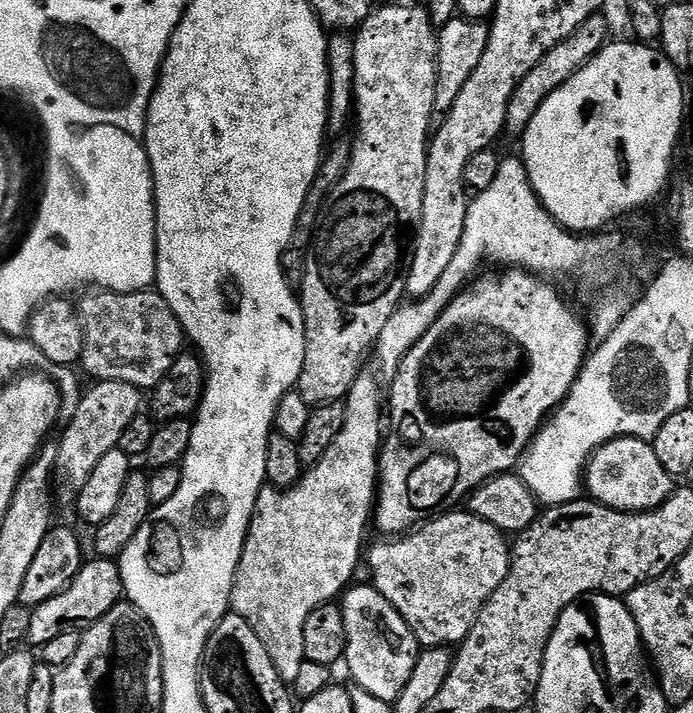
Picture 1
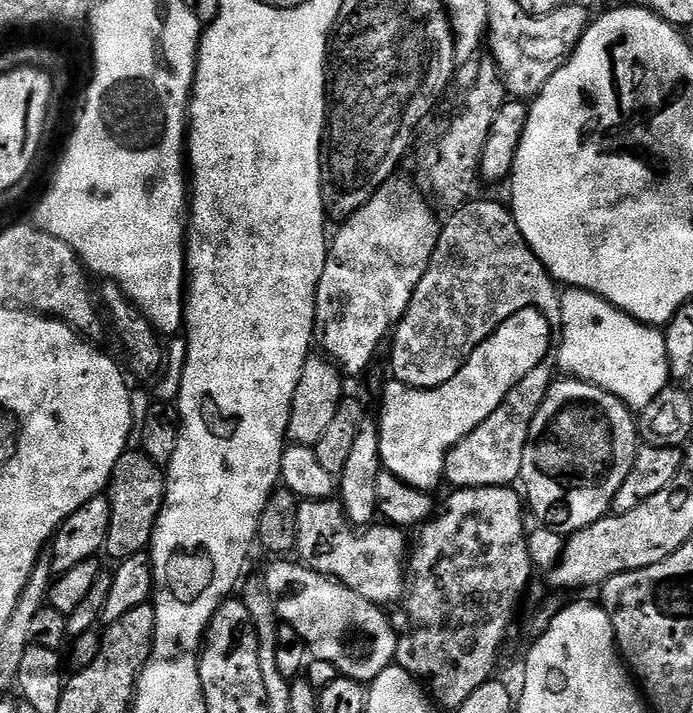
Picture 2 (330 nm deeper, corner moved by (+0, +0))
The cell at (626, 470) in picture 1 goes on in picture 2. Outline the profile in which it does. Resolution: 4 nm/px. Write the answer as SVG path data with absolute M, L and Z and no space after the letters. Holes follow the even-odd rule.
M556 378L547 385L545 392L548 393L545 396L543 393L542 399L535 405L532 421L526 424L528 437L518 457L518 480L524 483L522 492L531 515L533 512L543 527L571 534L609 515L614 494L618 494L622 482L626 482L626 474L630 474L630 466L634 466L638 424L633 409L625 406L614 394L587 384L585 380Z

